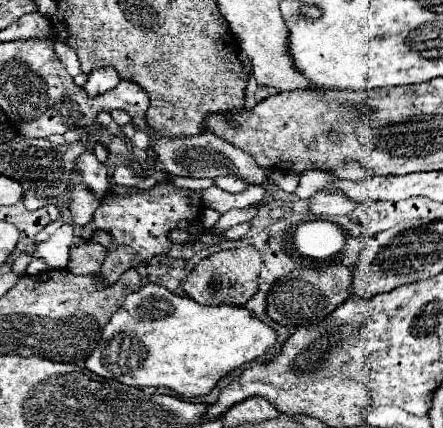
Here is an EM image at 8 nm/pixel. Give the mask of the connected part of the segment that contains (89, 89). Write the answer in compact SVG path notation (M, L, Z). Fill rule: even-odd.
M99 68L99 70L93 70L87 78L87 84L85 84L85 92L95 98L99 94L105 94L109 90L113 90L115 86L119 84L119 76L115 74L115 70L111 68Z

